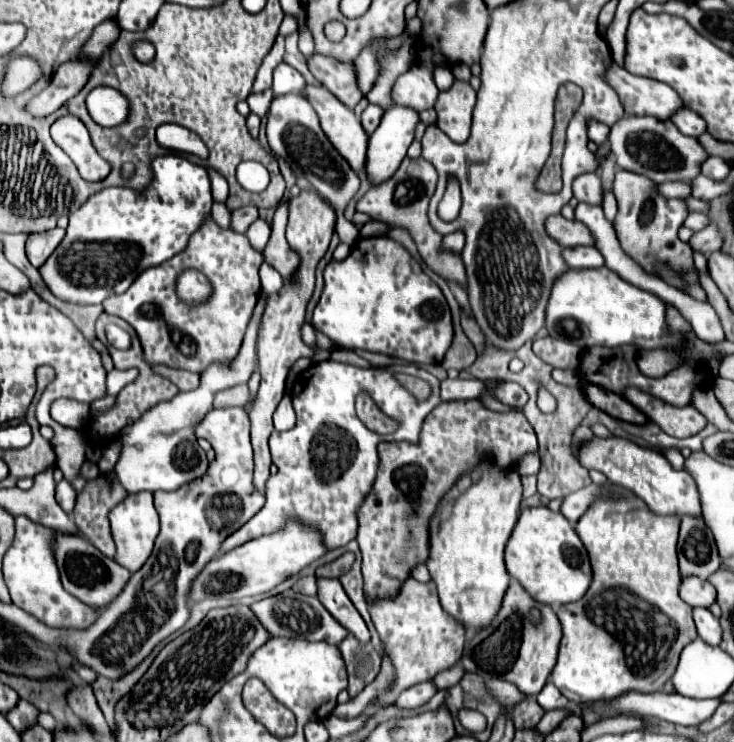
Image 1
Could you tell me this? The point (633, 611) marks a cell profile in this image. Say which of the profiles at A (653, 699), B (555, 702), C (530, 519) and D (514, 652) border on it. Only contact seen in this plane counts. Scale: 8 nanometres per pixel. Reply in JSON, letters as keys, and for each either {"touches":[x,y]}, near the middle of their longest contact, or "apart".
{"A":{"touches":[634,690]},"B":{"touches":[562,693]},"C":{"touches":[590,569]},"D":{"touches":[559,642]}}

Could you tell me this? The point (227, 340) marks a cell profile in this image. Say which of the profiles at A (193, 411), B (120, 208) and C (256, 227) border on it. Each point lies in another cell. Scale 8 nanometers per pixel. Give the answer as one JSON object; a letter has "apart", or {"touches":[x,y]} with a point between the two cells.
{"A":{"touches":[242,340]},"B":{"touches":[161,262]},"C":{"touches":[250,244]}}

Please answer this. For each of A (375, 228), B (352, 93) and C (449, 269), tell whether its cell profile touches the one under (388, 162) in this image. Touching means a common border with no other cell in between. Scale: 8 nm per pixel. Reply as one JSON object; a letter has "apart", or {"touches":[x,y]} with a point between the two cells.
{"A":"apart","B":"apart","C":{"touches":[393,174]}}

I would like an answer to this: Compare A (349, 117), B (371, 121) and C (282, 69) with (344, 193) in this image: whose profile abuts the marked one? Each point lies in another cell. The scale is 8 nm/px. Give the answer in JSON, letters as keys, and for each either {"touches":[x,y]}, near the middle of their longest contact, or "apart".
{"A":{"touches":[326,135]},"B":"apart","C":{"touches":[288,92]}}

